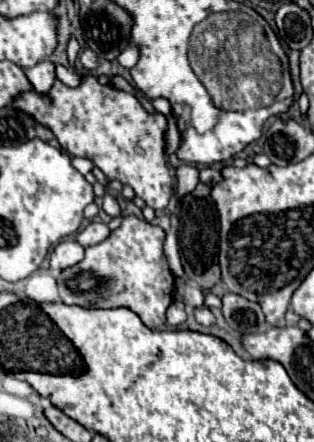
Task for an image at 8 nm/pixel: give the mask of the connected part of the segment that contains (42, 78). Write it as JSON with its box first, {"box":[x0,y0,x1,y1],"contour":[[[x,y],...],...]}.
{"box":[25,60,55,94],"contour":[[[43,60],[43,62],[35,64],[33,68],[27,68],[25,74],[27,74],[27,80],[31,82],[31,86],[41,94],[45,94],[55,82],[55,66],[51,60]]]}

